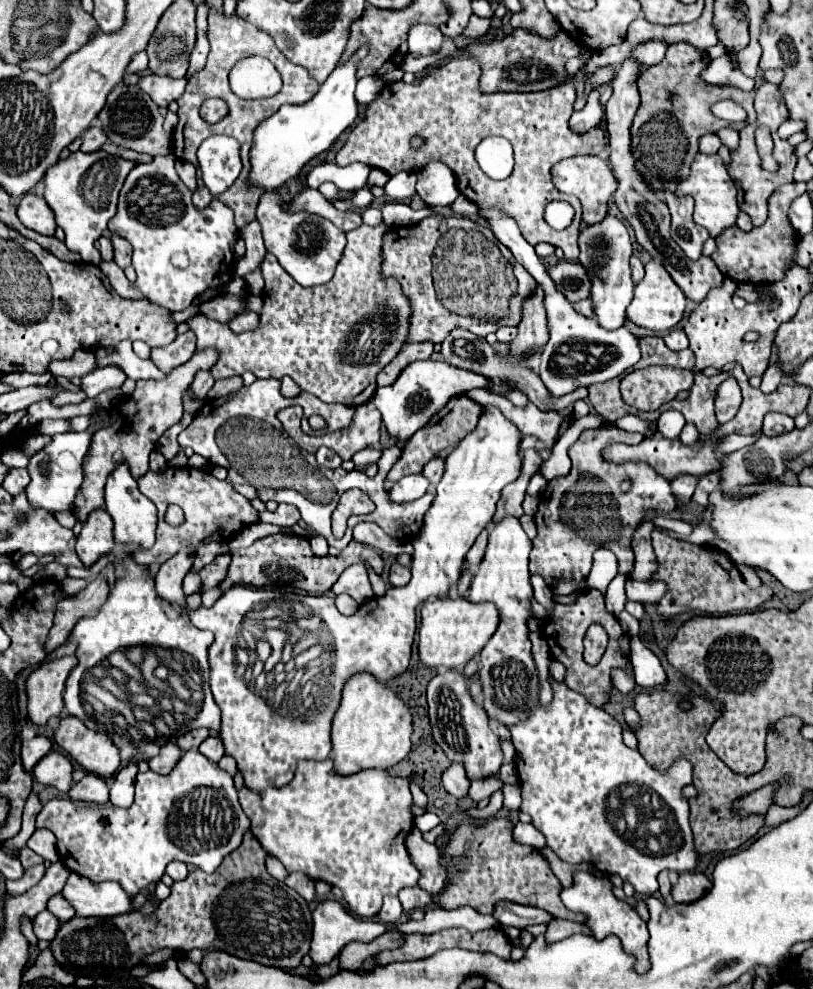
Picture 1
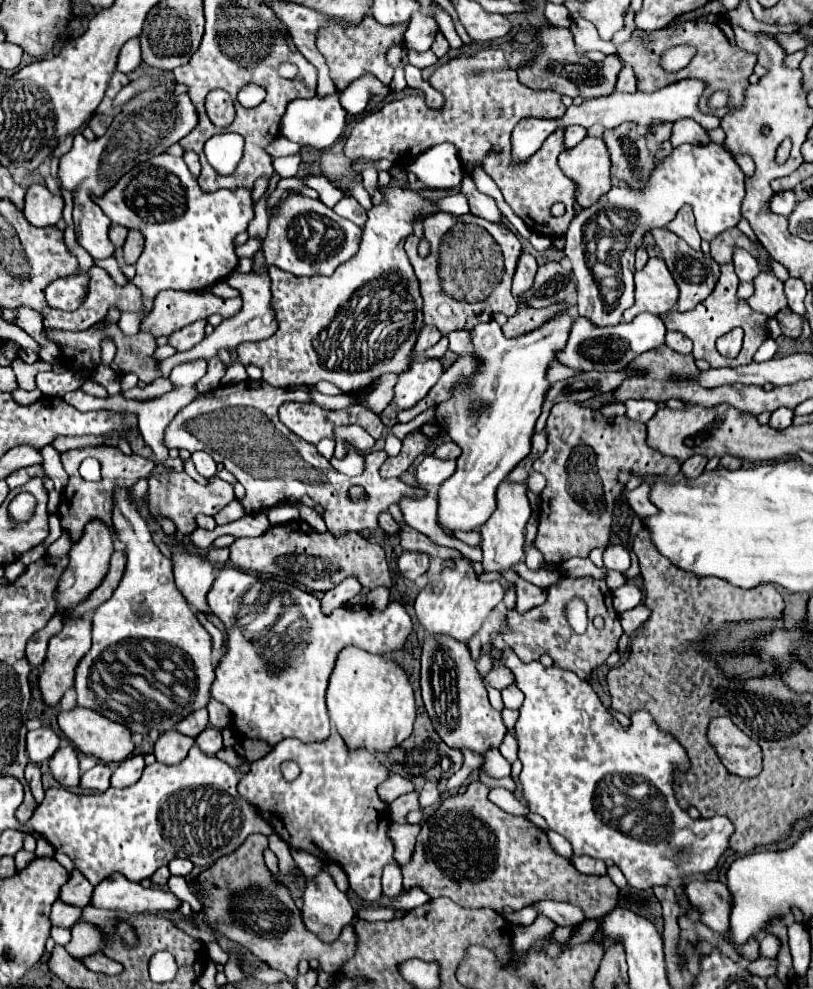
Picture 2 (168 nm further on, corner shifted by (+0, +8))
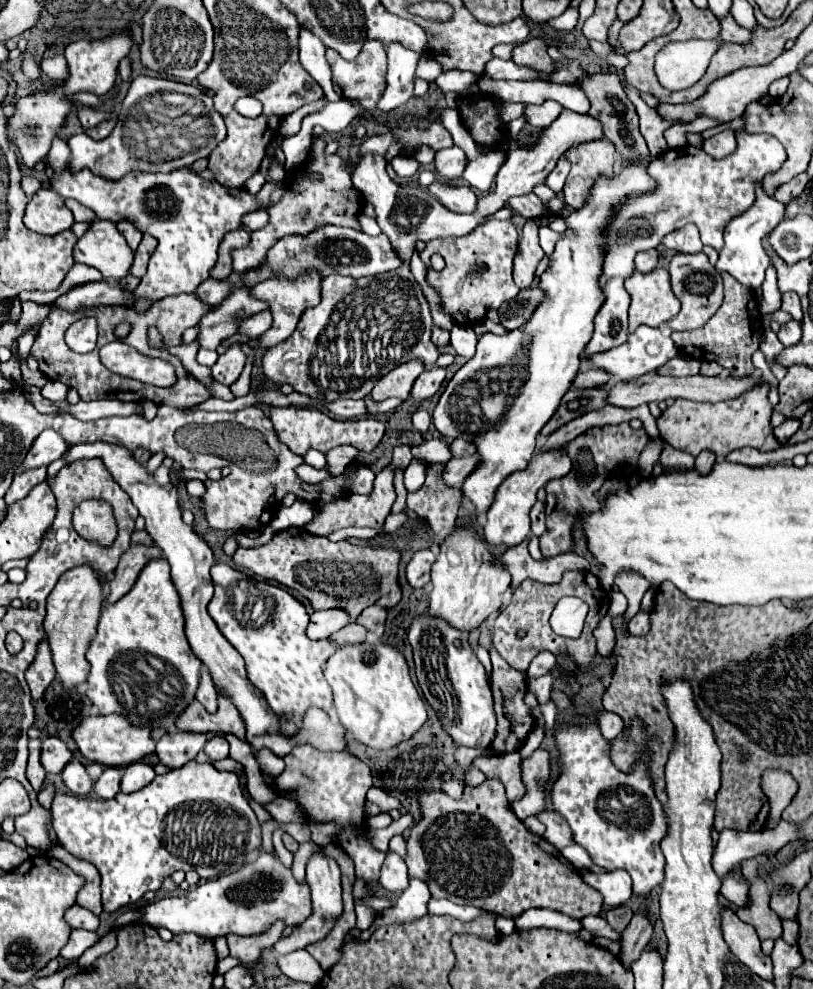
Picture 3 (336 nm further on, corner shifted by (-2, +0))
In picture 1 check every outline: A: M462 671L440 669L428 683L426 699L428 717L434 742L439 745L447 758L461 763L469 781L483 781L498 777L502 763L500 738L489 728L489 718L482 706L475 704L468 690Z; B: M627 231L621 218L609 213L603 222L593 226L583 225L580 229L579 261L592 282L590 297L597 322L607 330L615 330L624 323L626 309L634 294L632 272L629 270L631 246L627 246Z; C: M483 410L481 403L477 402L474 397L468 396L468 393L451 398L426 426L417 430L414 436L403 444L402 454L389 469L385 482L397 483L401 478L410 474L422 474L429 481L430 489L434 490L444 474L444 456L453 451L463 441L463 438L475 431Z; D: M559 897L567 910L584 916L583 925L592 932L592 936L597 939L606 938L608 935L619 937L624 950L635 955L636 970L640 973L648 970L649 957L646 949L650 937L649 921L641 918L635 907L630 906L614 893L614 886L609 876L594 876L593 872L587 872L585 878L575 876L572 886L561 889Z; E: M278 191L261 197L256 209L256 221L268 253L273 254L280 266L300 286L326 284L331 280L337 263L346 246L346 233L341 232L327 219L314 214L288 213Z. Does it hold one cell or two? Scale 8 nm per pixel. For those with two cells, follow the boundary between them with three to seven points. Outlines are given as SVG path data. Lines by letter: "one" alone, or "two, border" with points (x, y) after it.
A: one
B: one
C: two, border (443, 456), (434, 457), (421, 470), (422, 473)
D: one
E: one

